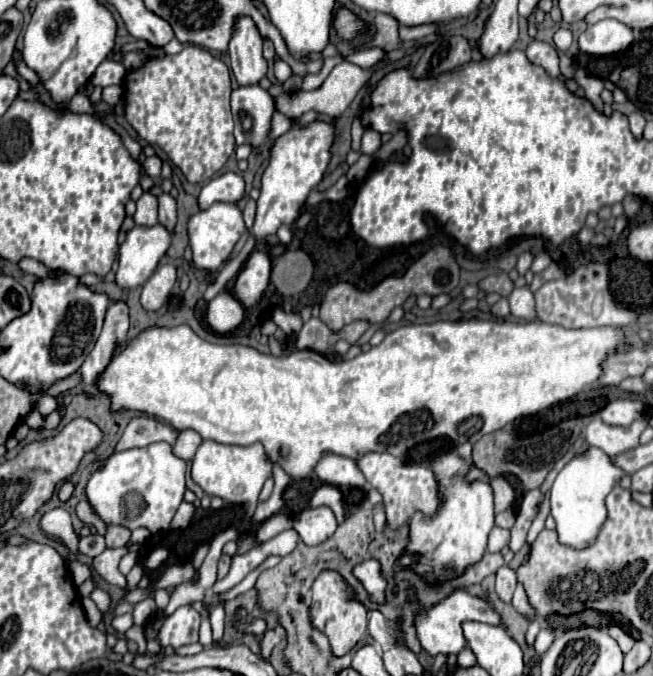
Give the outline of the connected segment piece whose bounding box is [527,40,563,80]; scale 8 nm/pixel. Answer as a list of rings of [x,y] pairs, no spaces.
[[[533,40],[527,48],[527,58],[529,58],[529,62],[533,62],[537,66],[543,66],[549,76],[563,80],[563,76],[559,72],[559,56],[557,56],[557,52],[551,44]]]

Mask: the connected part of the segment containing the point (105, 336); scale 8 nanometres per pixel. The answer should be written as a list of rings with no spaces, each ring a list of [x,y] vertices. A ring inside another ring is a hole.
[[[117,300],[107,308],[103,332],[79,370],[85,384],[91,384],[101,374],[101,368],[109,364],[109,356],[113,356],[115,344],[127,338],[127,330],[129,330],[129,306],[127,302]]]

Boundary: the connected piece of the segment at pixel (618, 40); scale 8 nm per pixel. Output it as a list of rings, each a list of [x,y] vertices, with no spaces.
[[[601,20],[589,26],[579,36],[579,48],[585,54],[609,56],[627,50],[633,44],[633,30],[621,24],[619,20]]]

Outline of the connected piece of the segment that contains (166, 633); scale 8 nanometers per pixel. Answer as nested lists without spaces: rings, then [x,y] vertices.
[[[181,606],[175,610],[175,614],[165,618],[161,626],[159,642],[169,644],[173,648],[195,644],[199,640],[199,622],[201,622],[201,614],[195,608]]]

